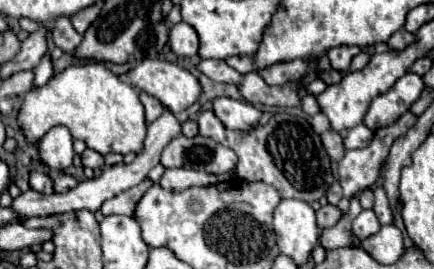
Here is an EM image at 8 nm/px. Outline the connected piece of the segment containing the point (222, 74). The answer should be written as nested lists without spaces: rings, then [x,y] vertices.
[[[202,59],[198,65],[196,65],[206,77],[210,77],[212,81],[220,81],[220,83],[234,83],[238,85],[242,75],[232,69],[230,65],[226,65],[226,61],[222,59]]]

